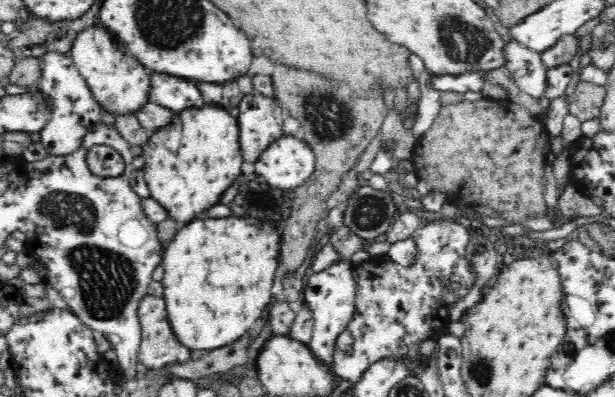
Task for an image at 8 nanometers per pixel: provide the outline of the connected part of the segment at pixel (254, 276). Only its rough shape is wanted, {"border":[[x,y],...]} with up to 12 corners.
{"border":[[197,220],[164,252],[178,344],[237,342],[267,304],[273,226]]}

